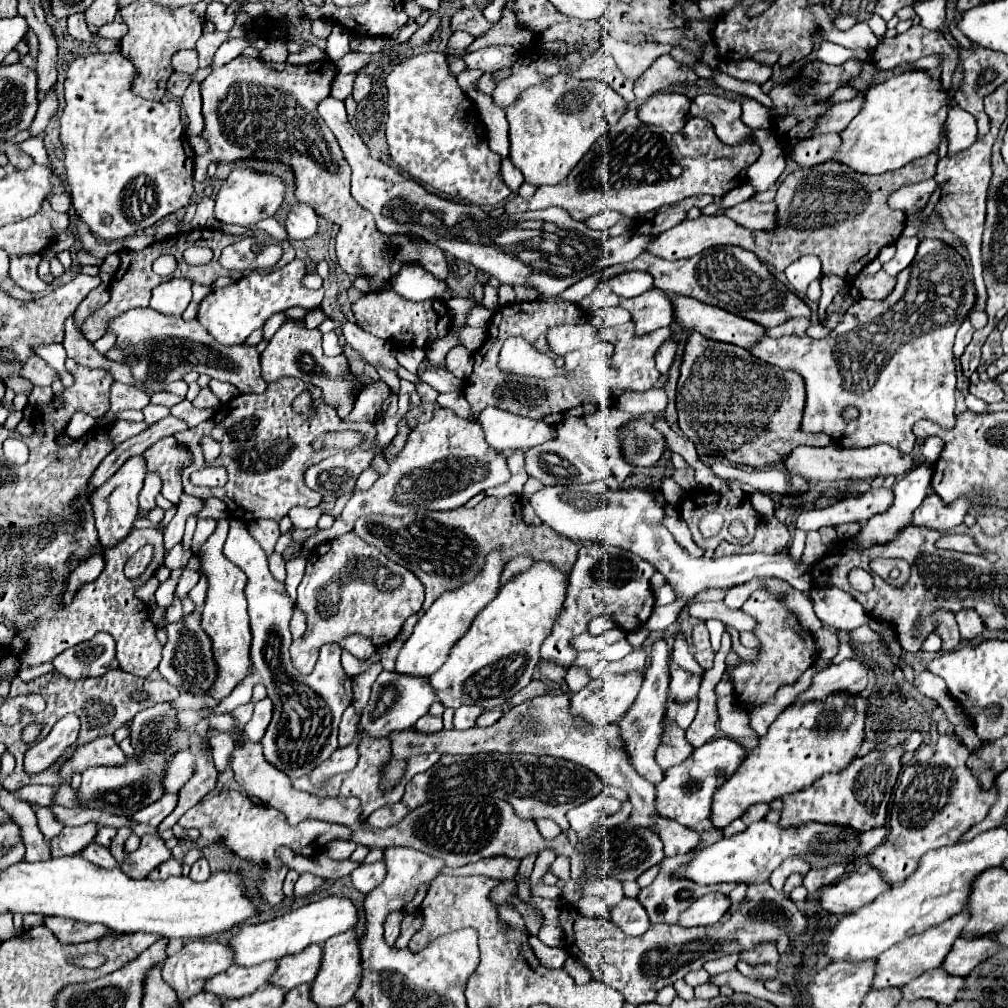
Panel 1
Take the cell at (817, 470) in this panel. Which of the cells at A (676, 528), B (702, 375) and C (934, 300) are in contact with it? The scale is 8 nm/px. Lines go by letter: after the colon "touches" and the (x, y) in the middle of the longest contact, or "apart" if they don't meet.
A: apart
B: touches (808, 446)
C: touches (871, 446)

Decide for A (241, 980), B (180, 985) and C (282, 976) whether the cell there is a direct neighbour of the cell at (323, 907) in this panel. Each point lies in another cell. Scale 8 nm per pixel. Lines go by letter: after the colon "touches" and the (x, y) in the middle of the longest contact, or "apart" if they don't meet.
A: touches (254, 965)
B: touches (232, 952)
C: touches (300, 951)

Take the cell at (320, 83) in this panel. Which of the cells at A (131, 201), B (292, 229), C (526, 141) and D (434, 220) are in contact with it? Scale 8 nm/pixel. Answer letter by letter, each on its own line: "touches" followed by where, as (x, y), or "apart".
A: touches (192, 169)
B: touches (310, 206)
C: apart
D: touches (351, 174)

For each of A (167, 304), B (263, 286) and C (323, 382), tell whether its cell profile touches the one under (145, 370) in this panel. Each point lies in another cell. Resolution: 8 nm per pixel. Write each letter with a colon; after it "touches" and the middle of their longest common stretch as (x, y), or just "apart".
A: touches (163, 312)
B: touches (214, 337)
C: touches (260, 364)

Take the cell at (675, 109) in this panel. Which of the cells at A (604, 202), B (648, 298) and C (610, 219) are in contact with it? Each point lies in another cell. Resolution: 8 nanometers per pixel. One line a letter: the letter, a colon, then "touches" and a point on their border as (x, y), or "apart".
A: touches (658, 126)
B: apart
C: apart

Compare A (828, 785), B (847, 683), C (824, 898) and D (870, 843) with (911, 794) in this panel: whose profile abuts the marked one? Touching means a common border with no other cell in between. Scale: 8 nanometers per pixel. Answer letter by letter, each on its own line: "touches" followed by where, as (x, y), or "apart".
A: touches (893, 791)
B: apart
C: touches (879, 874)
D: touches (878, 845)

